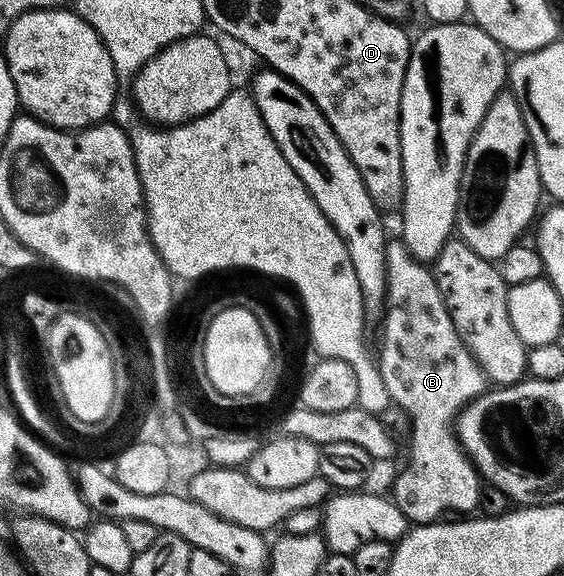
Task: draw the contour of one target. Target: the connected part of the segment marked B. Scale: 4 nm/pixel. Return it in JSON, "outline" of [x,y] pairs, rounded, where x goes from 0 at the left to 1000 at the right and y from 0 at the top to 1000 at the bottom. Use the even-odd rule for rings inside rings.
{"outline":[[[688,418],[683,431],[683,486],[686,510],[679,516],[679,582],[672,587],[672,656],[679,661],[677,675],[693,691],[699,703],[718,714],[723,727],[743,733],[771,733],[771,740],[736,740],[729,747],[729,790],[722,795],[722,811],[700,830],[697,868],[711,889],[718,889],[723,908],[762,910],[784,901],[798,885],[816,885],[816,894],[828,896],[849,872],[849,819],[833,795],[823,786],[805,752],[793,753],[796,729],[805,727],[830,698],[849,689],[860,677],[856,644],[842,630],[842,622],[817,590],[793,531],[785,524],[785,509],[771,491],[770,474],[752,457],[743,455],[725,439],[713,418]]]}

